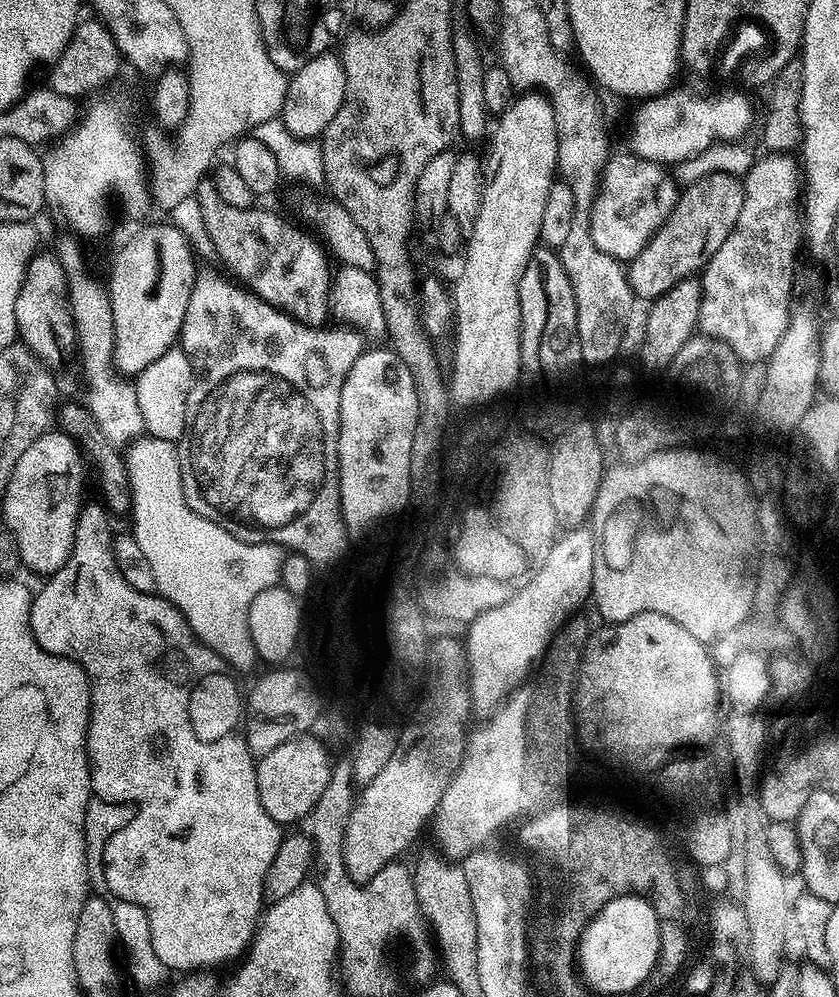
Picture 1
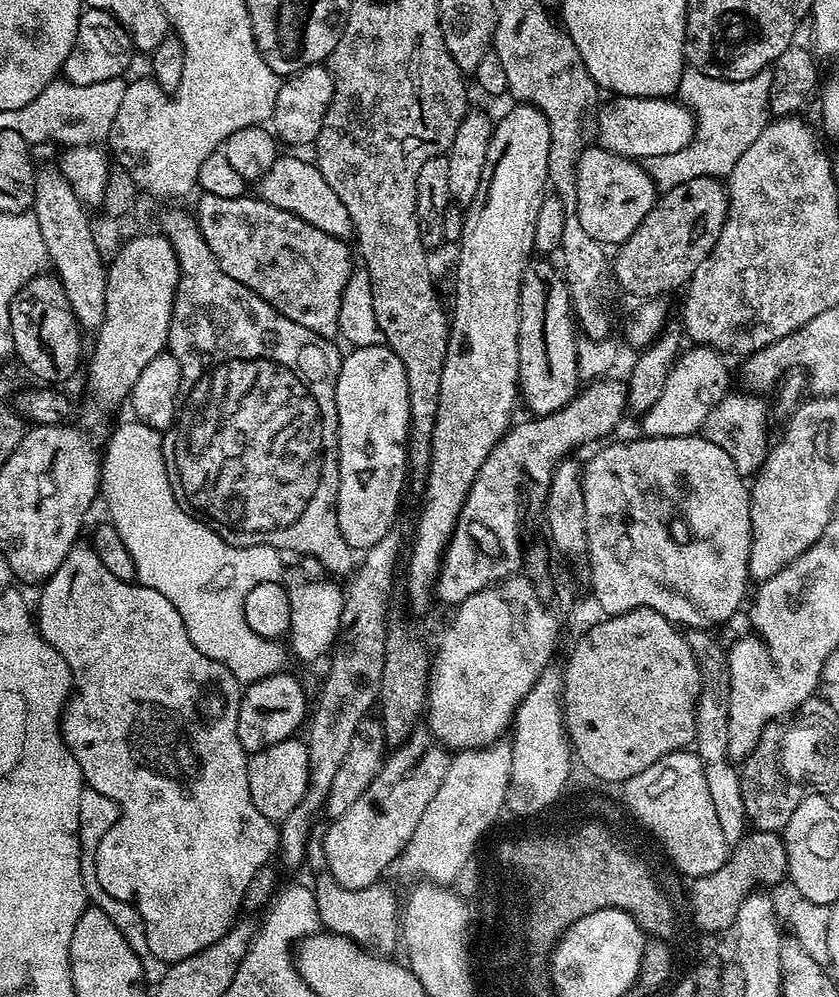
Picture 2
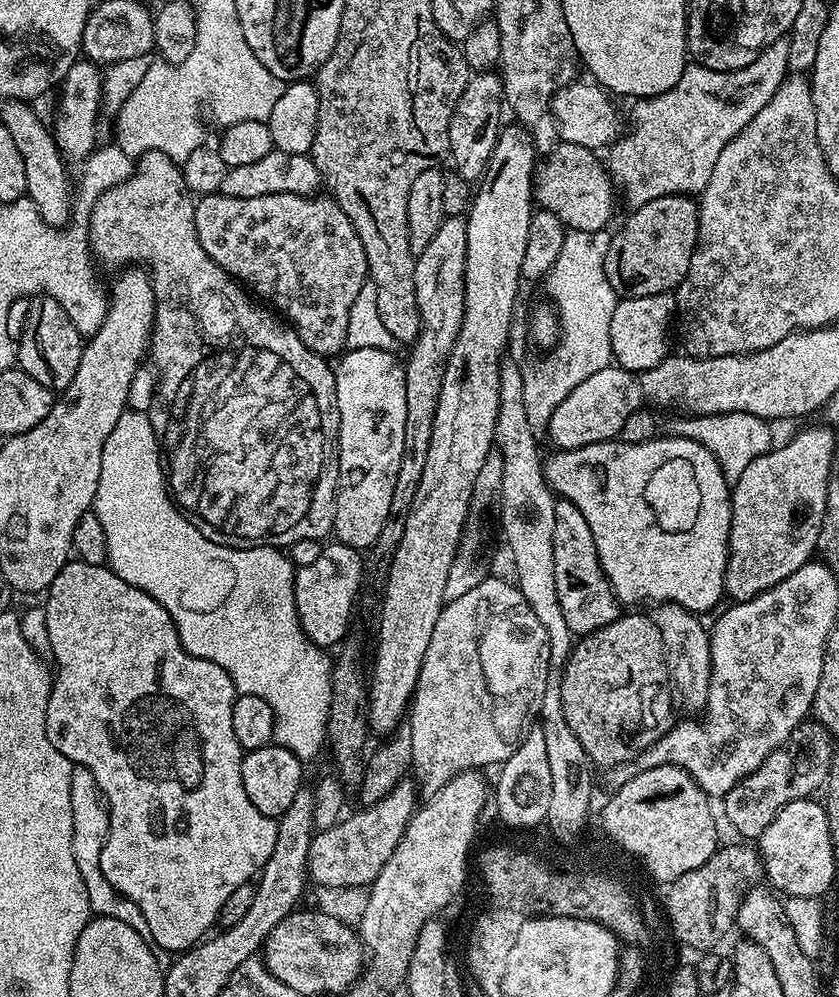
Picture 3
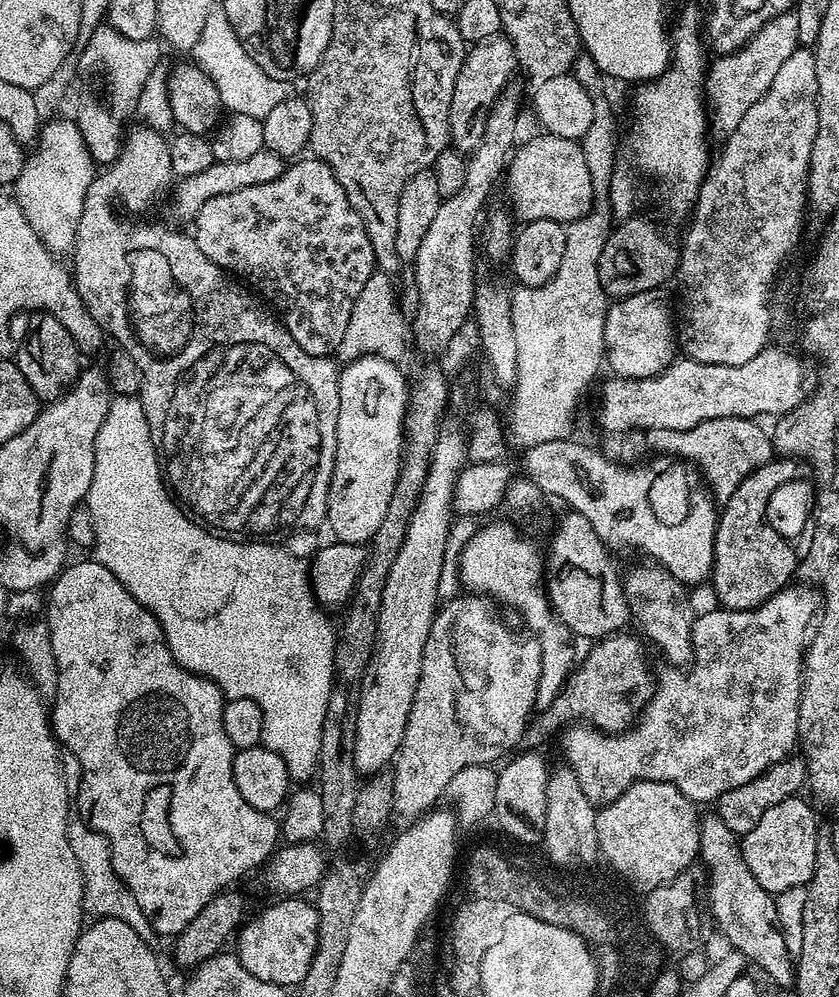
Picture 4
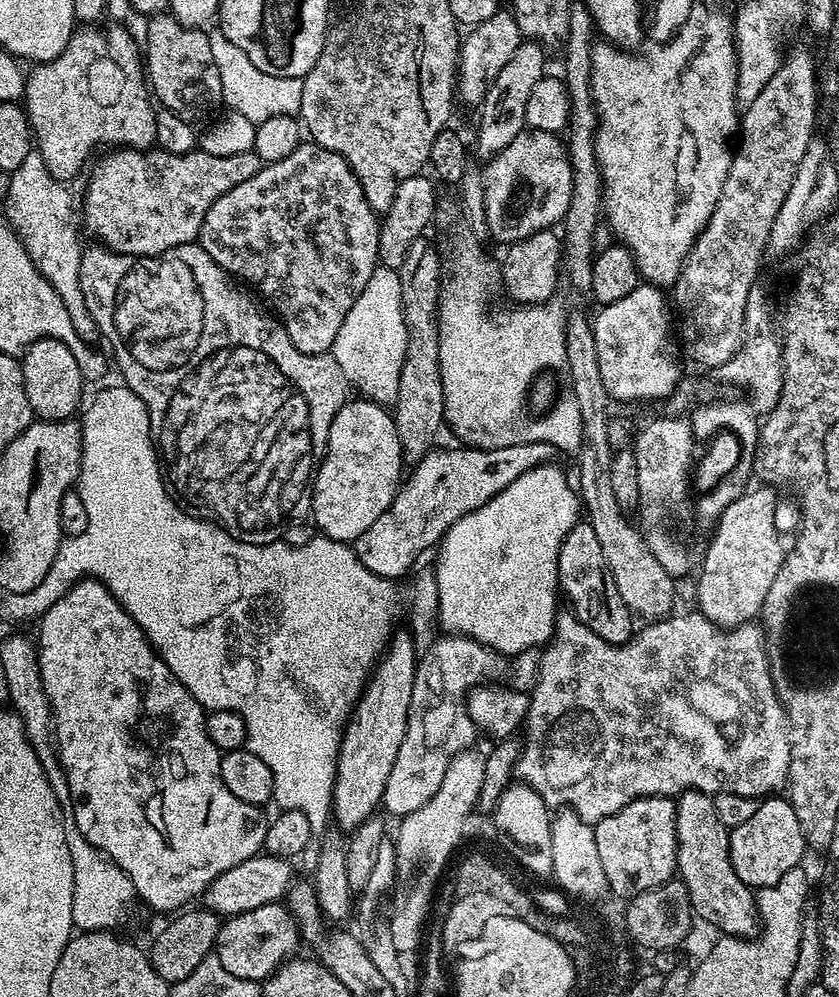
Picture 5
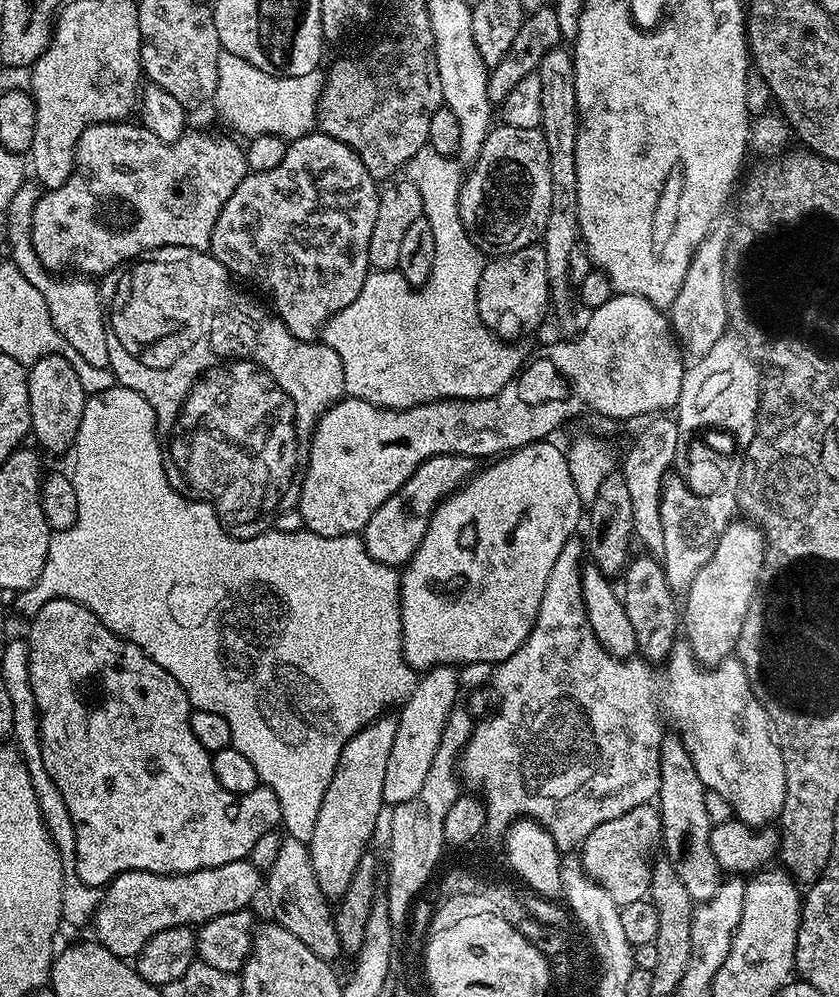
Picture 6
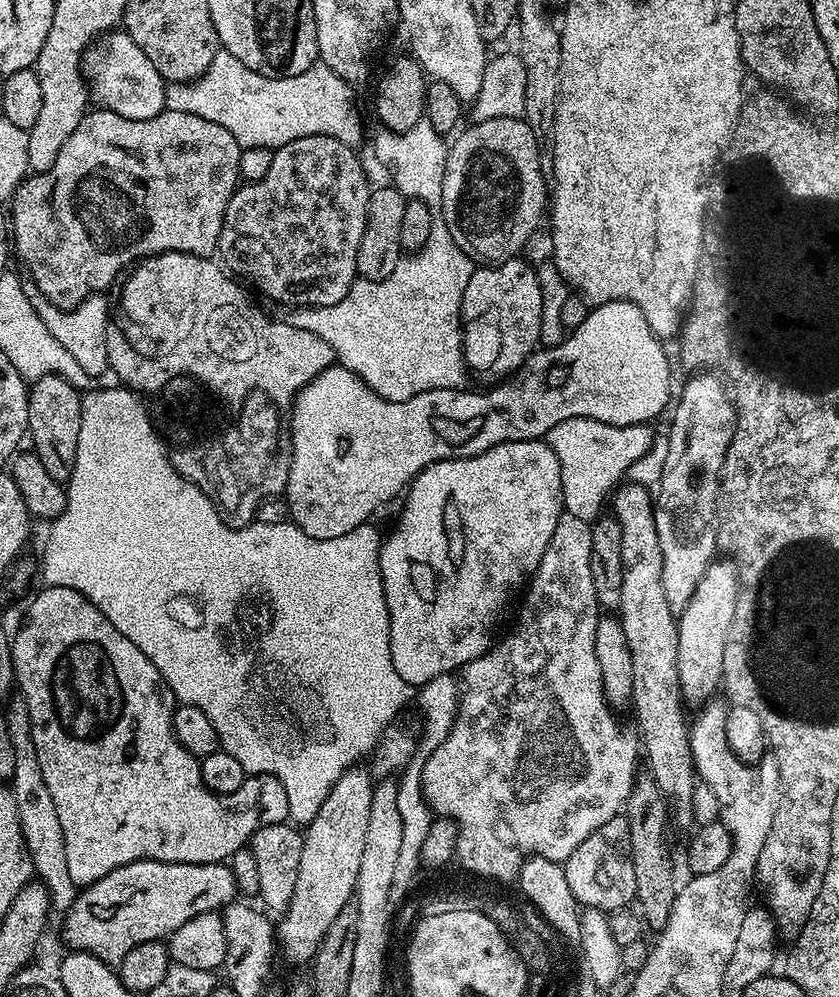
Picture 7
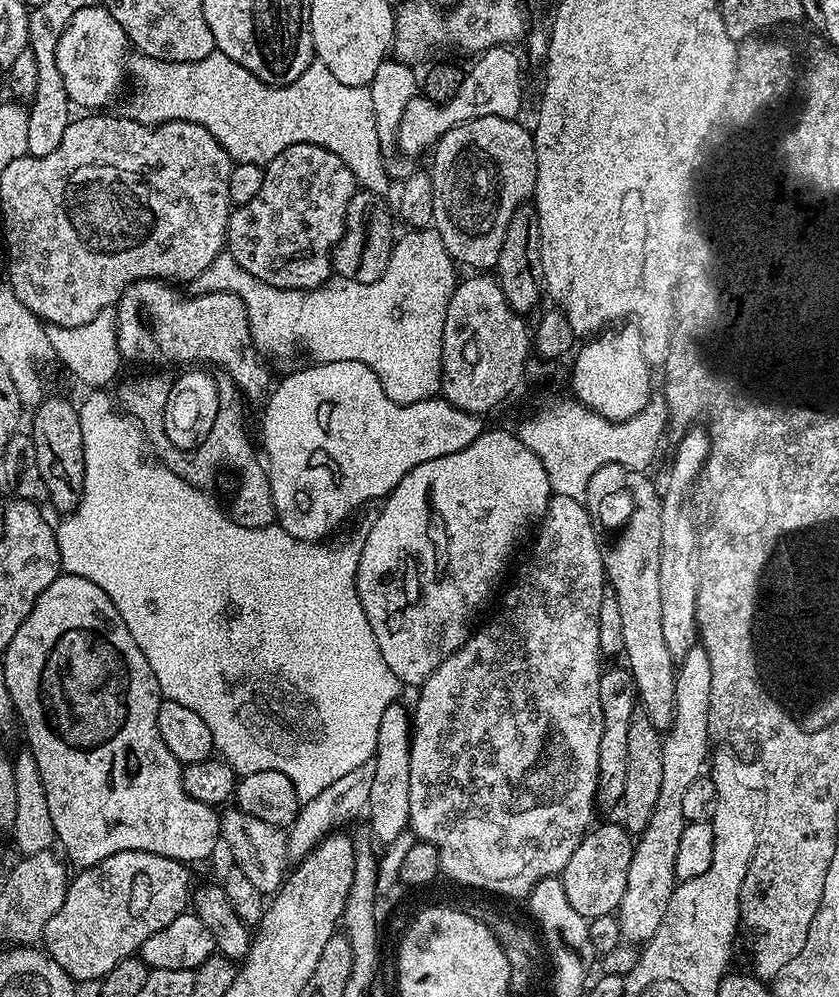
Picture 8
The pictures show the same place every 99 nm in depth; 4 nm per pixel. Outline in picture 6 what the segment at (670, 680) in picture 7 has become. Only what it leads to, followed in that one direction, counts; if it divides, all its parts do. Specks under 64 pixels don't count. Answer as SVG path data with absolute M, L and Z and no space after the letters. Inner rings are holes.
M641 555L637 560L635 557L622 573L624 609L630 617L630 623L634 625L634 638L639 655L649 662L663 662L678 642L676 631L681 631L682 616L678 611L677 597L666 582L663 563L651 555ZM668 734L660 741L660 835L664 840L663 855L674 866L678 878L682 878L682 886L686 886L686 894L694 902L703 902L714 898L722 883L722 873L714 858L714 850L710 850L710 814L706 814L706 794L702 778L698 778L698 770L694 766L692 756L684 748L679 735Z

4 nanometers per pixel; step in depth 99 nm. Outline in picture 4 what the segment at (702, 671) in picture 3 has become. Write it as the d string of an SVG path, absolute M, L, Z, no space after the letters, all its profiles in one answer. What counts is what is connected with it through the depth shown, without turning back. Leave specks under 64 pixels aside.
M640 562L637 568L632 568L623 577L624 597L628 603L628 611L634 624L637 624L668 658L672 666L691 665L692 654L692 621L694 611L688 601L689 589L674 578L668 569L660 567L655 562Z

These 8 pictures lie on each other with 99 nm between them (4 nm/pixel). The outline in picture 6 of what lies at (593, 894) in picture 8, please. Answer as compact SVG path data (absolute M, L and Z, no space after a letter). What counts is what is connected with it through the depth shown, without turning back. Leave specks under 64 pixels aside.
M655 803L639 804L610 822L602 822L584 840L578 855L589 876L621 906L645 899L652 878L652 864L648 860L648 847L660 835L660 810Z

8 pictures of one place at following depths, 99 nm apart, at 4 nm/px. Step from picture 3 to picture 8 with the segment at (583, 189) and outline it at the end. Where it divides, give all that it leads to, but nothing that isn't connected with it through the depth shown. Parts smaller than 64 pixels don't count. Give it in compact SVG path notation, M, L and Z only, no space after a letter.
M497 116L474 118L470 122L462 122L450 130L446 130L446 134L442 134L442 138L437 140L434 145L434 151L431 153L431 156L433 155L432 166L430 166L434 188L434 218L432 222L437 234L440 235L442 242L446 246L446 250L452 255L457 265L464 266L464 264L469 264L472 267L469 269L472 270L495 269L498 262L498 254L502 254L502 238L506 238L506 226L510 226L510 218L514 218L514 214L519 208L533 199L536 191L536 147L532 141L532 132L529 129L524 129L519 124L520 122L516 118L507 120Z

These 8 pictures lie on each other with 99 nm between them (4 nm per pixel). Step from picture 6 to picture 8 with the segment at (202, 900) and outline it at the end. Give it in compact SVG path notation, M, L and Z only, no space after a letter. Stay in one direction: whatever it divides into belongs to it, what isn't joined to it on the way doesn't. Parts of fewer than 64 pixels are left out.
M149 852L110 854L94 866L80 868L71 877L61 909L45 926L43 951L73 981L102 981L123 959L135 957L150 934L189 911L194 883L188 868L187 863Z

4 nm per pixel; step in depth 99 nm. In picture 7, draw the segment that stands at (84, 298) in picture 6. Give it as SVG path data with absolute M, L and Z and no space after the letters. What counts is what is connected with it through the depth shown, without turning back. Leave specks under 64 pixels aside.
M31 278L22 279L22 290L26 290L26 298L32 300L34 311L38 318L42 318L46 330L54 334L55 340L68 351L73 358L94 378L109 371L108 355L106 354L107 332L110 325L109 297L104 294L97 294L86 298L77 308L59 308L54 306L38 290L38 286Z

